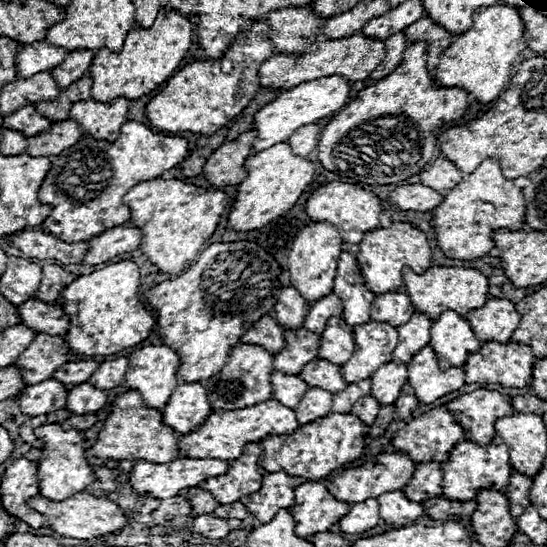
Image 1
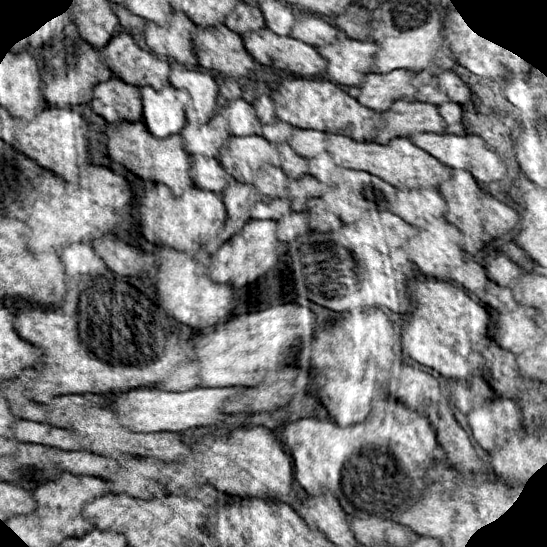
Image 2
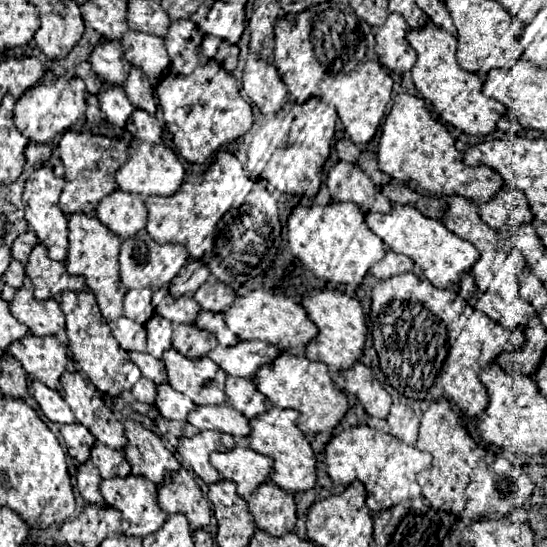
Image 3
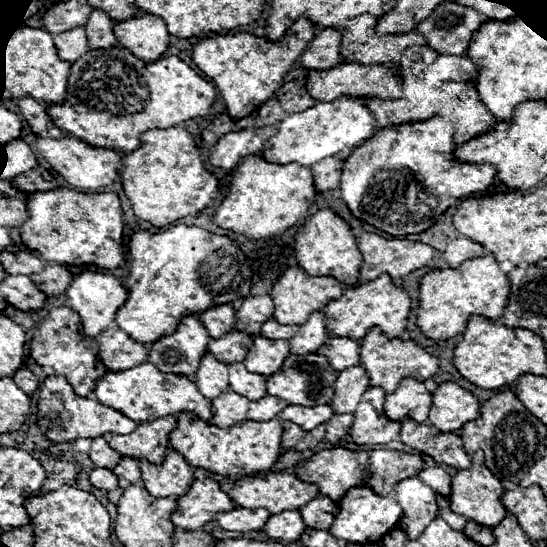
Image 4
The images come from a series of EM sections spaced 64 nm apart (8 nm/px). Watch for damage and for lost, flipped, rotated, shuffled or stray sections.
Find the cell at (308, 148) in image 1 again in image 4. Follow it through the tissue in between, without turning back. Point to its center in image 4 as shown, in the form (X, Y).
(327, 175)

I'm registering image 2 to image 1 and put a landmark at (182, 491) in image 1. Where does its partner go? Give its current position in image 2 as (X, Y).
(459, 133)

